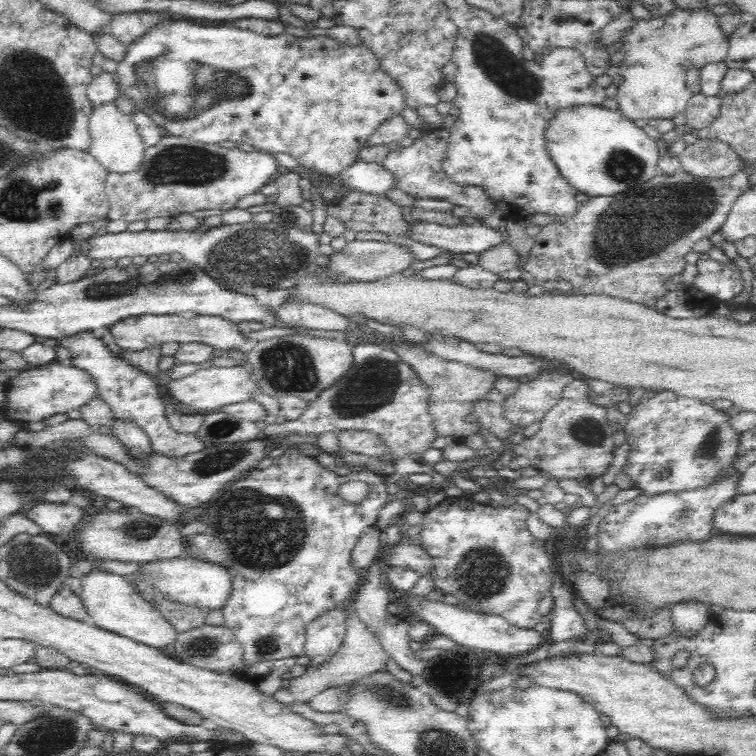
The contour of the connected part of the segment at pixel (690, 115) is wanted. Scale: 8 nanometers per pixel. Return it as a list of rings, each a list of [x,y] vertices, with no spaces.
[[[701,92],[690,97],[684,113],[685,126],[689,132],[696,133],[712,126],[721,112],[721,98],[706,96]]]

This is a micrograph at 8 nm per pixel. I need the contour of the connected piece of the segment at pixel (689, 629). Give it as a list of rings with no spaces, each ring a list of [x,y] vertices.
[[[680,602],[680,604],[674,604],[670,608],[672,608],[672,626],[678,633],[688,638],[696,635],[704,627],[711,613],[700,602]]]

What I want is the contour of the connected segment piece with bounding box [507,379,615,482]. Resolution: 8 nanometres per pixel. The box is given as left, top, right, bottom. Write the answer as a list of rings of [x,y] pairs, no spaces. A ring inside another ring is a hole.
[[[574,379],[566,386],[562,400],[556,406],[553,406],[552,410],[549,410],[544,415],[544,418],[541,418],[538,431],[531,437],[524,438],[520,443],[515,444],[512,450],[514,457],[507,467],[517,471],[520,468],[531,466],[555,478],[575,478],[584,482],[590,482],[598,474],[602,474],[613,460],[614,444],[612,443],[612,436],[615,430],[610,426],[607,417],[607,407],[594,403],[590,399],[590,393],[587,383],[582,381],[582,379]]]

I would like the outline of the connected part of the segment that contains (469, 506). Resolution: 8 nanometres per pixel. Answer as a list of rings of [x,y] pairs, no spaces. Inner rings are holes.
[[[465,496],[444,498],[434,507],[422,508],[421,546],[431,556],[433,589],[450,594],[468,605],[480,605],[484,614],[502,616],[511,626],[522,630],[534,629],[542,622],[538,613],[538,603],[549,595],[551,590],[552,562],[556,550],[547,542],[533,537],[526,527],[529,510],[514,502],[512,505],[492,507],[478,503]]]

